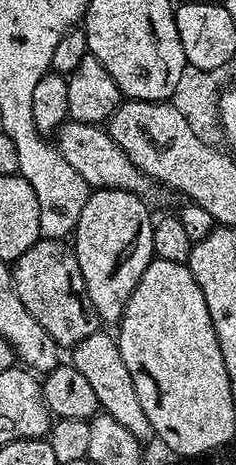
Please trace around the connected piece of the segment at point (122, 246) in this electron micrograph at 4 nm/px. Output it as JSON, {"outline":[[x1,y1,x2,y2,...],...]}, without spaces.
{"outline":[[100,187,88,194,85,209,81,209,81,217,77,217,77,225,73,232,75,256,81,268,82,279,86,283,87,299,104,324,115,325,122,319,125,305,128,304,137,281,154,259,153,214,151,215,150,209,143,204,143,197,142,194,120,187,113,189]]}

